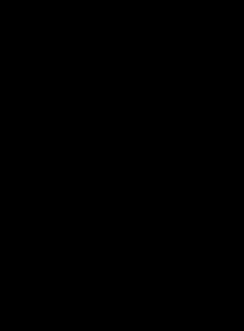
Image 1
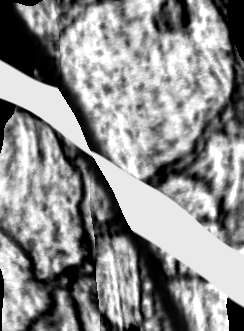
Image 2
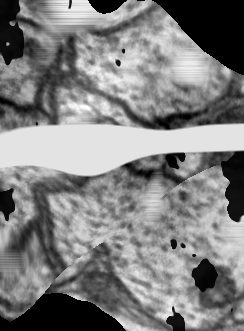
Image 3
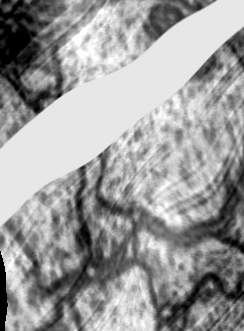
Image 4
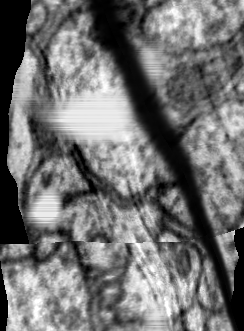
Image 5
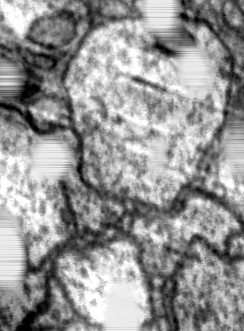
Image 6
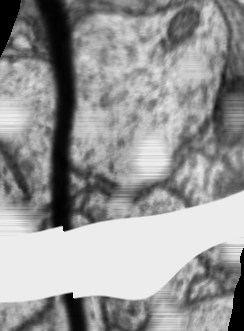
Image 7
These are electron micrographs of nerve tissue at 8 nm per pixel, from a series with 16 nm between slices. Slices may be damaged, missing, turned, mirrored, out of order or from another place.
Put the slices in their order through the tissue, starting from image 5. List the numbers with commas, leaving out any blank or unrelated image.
5, 3, 2, 4, 7, 6

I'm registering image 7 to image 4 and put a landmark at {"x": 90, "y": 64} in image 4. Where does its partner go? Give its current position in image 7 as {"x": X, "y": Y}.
{"x": 84, "y": 72}

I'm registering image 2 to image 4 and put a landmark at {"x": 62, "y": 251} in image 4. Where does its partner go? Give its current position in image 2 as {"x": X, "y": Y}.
{"x": 61, "y": 251}

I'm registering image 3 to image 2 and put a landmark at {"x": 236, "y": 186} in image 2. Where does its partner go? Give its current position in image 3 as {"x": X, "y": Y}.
{"x": 3, "y": 297}

